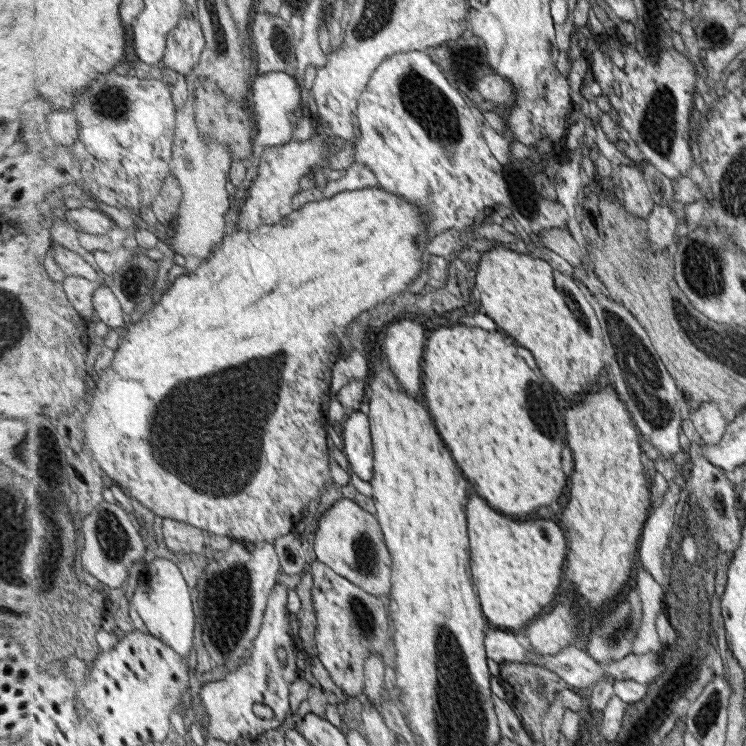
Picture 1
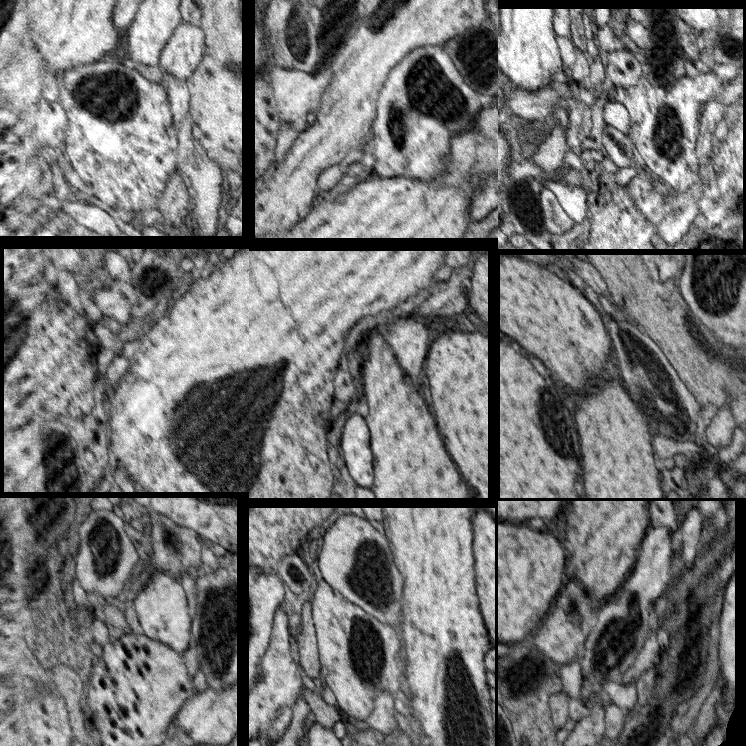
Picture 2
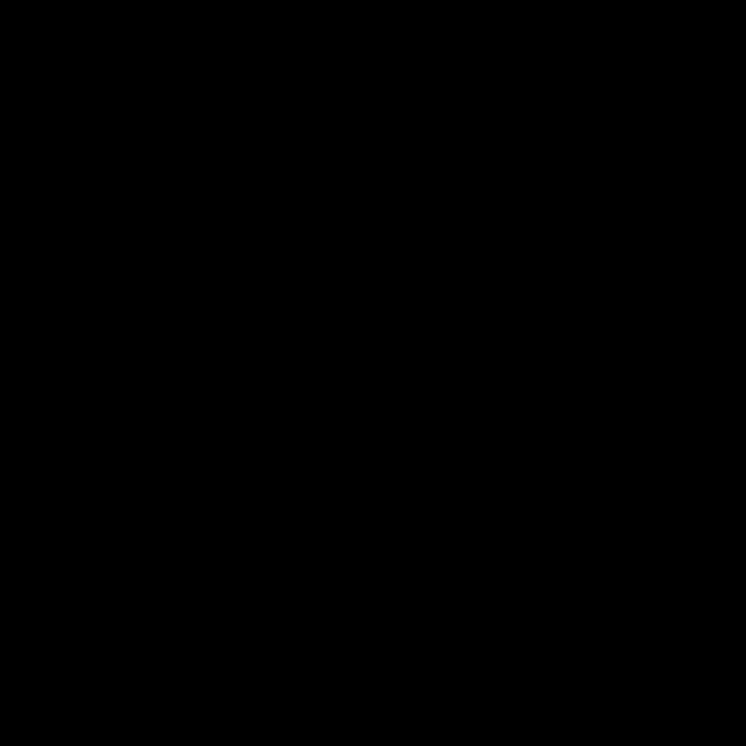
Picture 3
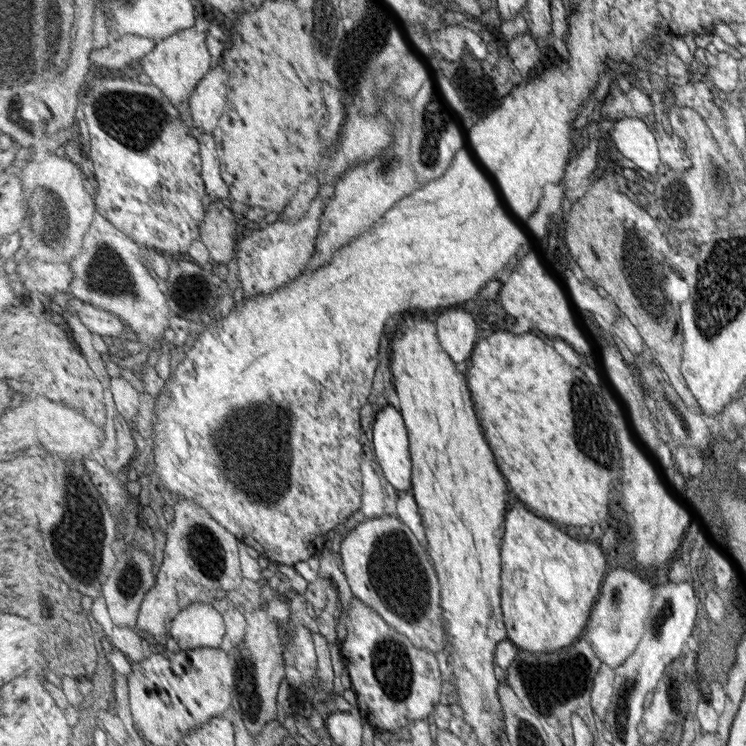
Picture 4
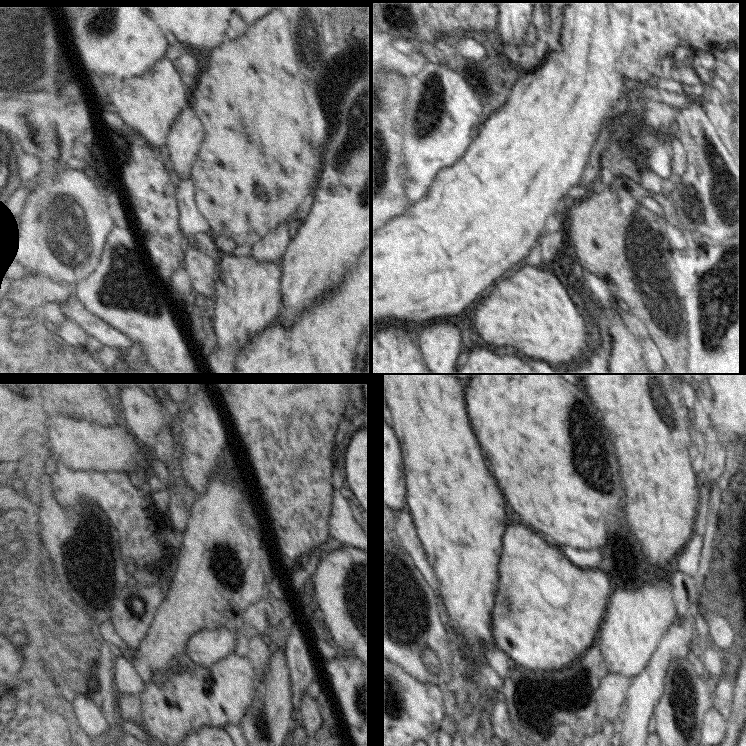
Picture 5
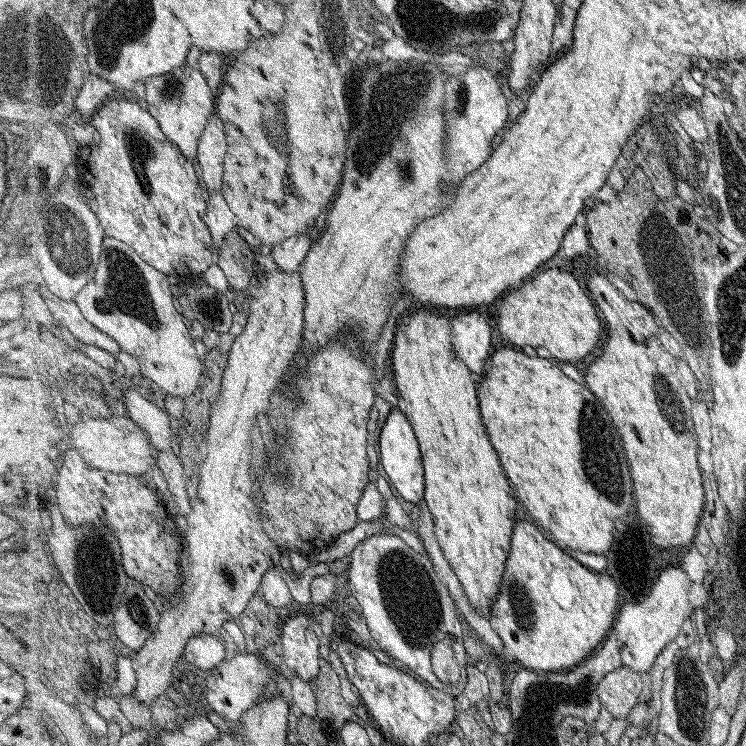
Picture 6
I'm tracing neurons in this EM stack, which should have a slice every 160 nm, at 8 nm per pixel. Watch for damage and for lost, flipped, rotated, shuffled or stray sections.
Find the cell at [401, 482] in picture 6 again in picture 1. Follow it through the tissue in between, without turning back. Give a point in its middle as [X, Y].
[358, 441]

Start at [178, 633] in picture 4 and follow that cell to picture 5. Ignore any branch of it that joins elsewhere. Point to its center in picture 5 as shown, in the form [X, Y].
[210, 647]

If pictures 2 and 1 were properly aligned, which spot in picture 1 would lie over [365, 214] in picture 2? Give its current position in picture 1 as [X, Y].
[359, 225]

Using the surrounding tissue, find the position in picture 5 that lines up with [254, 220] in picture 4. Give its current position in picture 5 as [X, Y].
[224, 240]

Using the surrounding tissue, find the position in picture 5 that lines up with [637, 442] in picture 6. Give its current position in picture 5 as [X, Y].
[640, 447]

